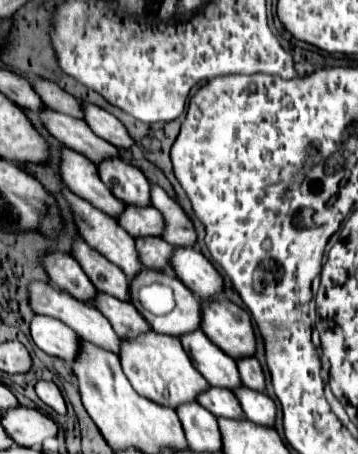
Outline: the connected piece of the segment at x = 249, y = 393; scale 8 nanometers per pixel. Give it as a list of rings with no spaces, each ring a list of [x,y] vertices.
[[[238,386],[232,392],[238,398],[238,402],[244,410],[244,416],[248,420],[254,420],[254,422],[266,424],[266,426],[274,426],[276,406],[274,406],[272,398],[268,398],[264,392],[252,390],[248,386]]]

